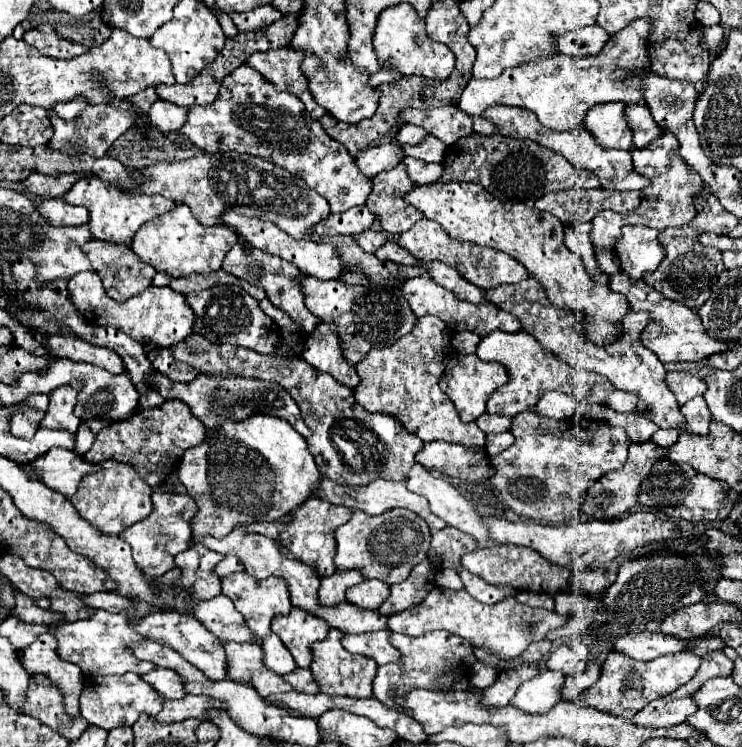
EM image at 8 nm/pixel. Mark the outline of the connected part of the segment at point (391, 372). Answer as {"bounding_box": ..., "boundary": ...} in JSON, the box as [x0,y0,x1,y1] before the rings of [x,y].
{"bounding_box":[354,316,486,450],"boundary":[[[434,316],[418,318],[414,330],[402,336],[388,348],[374,348],[370,354],[356,364],[360,384],[356,386],[354,398],[368,412],[382,412],[398,418],[406,430],[418,436],[422,442],[450,442],[462,444],[472,450],[486,448],[486,434],[478,430],[476,422],[464,424],[450,398],[440,390],[440,378],[446,362],[452,356],[452,332],[450,328]]]}

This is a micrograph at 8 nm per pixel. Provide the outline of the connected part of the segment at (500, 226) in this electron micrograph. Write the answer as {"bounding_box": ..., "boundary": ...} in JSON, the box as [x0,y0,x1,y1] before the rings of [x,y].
{"bounding_box":[406,182,630,342],"boundary":[[[434,182],[416,186],[406,196],[406,202],[418,208],[428,220],[438,222],[450,234],[450,238],[470,240],[480,246],[506,252],[524,264],[526,270],[542,282],[544,290],[548,292],[548,300],[554,302],[554,306],[584,314],[586,334],[592,338],[592,342],[614,342],[614,338],[620,334],[618,322],[630,312],[626,298],[608,288],[608,274],[600,272],[596,278],[586,274],[580,256],[566,246],[564,226],[558,222],[558,218],[526,204],[500,202],[482,186],[470,182]]]}

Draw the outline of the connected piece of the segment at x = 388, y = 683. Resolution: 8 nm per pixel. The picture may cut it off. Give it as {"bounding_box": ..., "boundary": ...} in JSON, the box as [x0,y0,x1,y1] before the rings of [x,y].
{"bounding_box":[374,630,476,712],"boundary":[[[438,630],[438,632],[428,632],[428,634],[422,634],[422,636],[406,636],[406,634],[390,634],[390,642],[396,650],[400,650],[402,658],[394,664],[386,664],[386,666],[380,666],[378,672],[376,672],[376,678],[374,678],[374,696],[384,704],[384,706],[390,706],[390,708],[396,708],[400,712],[406,712],[402,706],[396,704],[394,698],[398,698],[400,694],[406,694],[410,690],[416,690],[416,688],[424,688],[424,690],[442,690],[442,686],[438,684],[440,678],[444,674],[450,674],[450,672],[458,672],[458,674],[472,674],[472,664],[476,662],[476,656],[474,656],[474,650],[472,646],[460,638],[460,636],[454,636],[450,632],[444,632],[444,630]]]}

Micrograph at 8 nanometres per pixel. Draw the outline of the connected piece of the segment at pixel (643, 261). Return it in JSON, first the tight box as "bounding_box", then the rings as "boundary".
{"bounding_box":[616,226,664,278],"boundary":[[[624,226],[622,238],[616,244],[620,268],[632,278],[642,272],[652,272],[664,258],[664,248],[658,242],[658,230],[648,226]]]}

